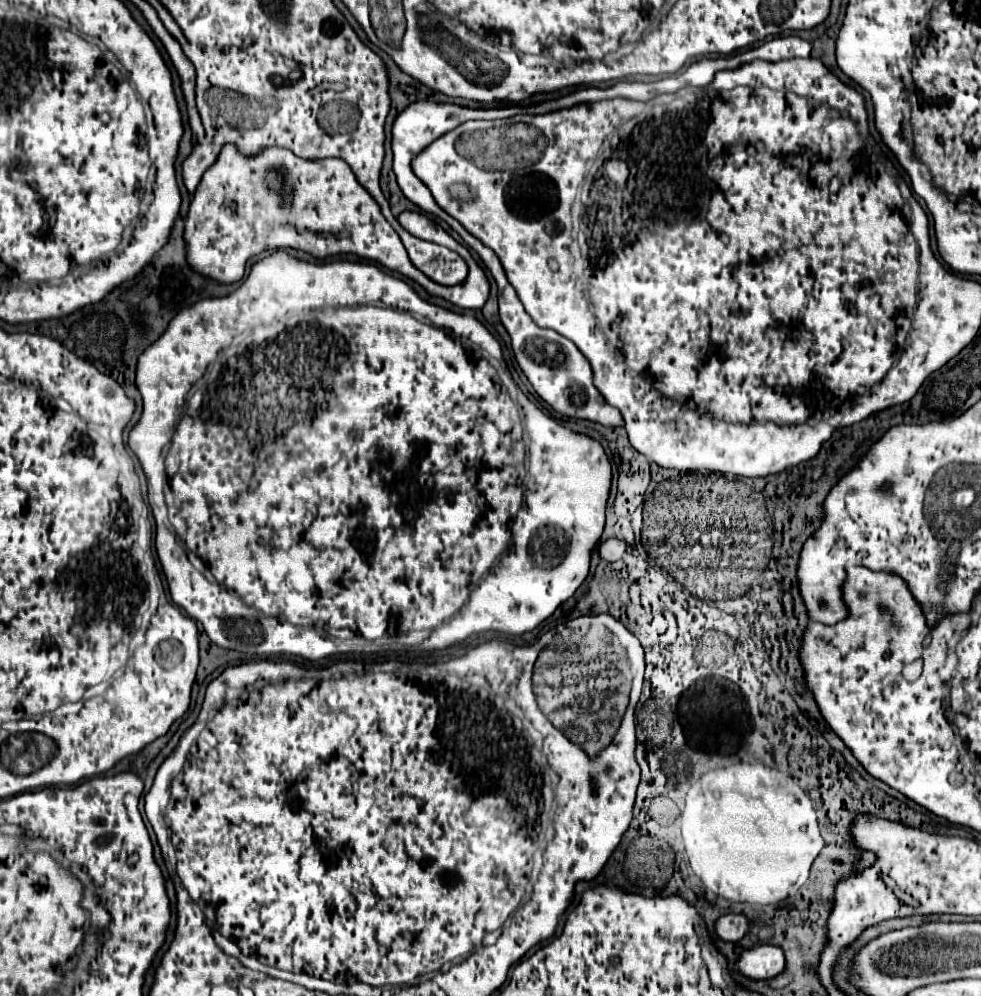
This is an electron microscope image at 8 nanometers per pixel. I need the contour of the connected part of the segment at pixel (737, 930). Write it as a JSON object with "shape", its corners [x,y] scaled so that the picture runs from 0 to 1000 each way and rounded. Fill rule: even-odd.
{"shape":[[[742,917],[730,923],[728,927],[728,937],[734,945],[746,945],[746,947],[754,945],[760,935],[762,935],[762,923],[758,919]]]}

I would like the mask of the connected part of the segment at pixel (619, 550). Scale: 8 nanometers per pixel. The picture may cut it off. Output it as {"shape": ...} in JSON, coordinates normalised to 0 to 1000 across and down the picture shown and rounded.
{"shape":[[[616,543],[612,549],[610,549],[610,557],[612,557],[612,561],[616,561],[616,563],[628,563],[628,561],[632,561],[634,559],[634,555],[636,555],[636,549],[632,549],[630,545],[634,545],[634,543]]]}

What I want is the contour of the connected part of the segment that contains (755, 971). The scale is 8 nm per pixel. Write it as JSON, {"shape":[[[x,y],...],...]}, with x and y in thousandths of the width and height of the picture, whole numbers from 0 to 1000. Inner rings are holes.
{"shape":[[[773,949],[767,953],[758,953],[750,967],[748,973],[756,977],[762,983],[787,983],[795,975],[799,975],[799,957],[791,949]]]}

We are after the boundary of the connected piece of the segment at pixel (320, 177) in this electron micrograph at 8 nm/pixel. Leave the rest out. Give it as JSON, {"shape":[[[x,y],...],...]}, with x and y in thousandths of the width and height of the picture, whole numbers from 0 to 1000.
{"shape":[[[234,144],[226,148],[222,160],[206,176],[198,202],[194,204],[188,228],[190,264],[194,264],[198,274],[234,286],[245,282],[251,274],[251,264],[269,252],[302,250],[322,260],[363,256],[385,262],[393,270],[418,278],[440,298],[449,298],[469,310],[491,310],[499,296],[499,286],[479,252],[430,214],[408,214],[408,226],[418,236],[453,246],[473,258],[479,268],[475,282],[463,288],[451,288],[422,270],[406,234],[389,220],[385,204],[363,182],[363,176],[349,160],[304,160],[304,156],[300,158],[298,152],[287,148],[275,148],[267,152],[267,156],[253,158],[245,156],[243,148]]]}

